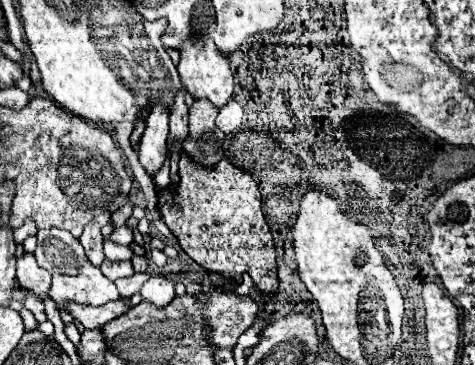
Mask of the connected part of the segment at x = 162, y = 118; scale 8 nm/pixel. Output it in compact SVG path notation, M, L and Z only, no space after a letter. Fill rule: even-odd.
M152 108L148 120L146 120L146 130L140 140L140 164L148 174L156 174L162 164L168 158L168 148L166 148L166 138L168 138L168 108Z

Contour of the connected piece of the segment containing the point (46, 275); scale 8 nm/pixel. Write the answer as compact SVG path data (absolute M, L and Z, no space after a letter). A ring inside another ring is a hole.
M24 254L16 262L16 278L18 282L32 290L32 292L48 292L52 274L36 264L36 258L32 254Z

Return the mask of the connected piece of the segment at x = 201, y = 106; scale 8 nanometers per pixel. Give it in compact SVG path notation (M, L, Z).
M196 100L190 108L190 136L184 140L182 150L200 166L214 166L224 158L224 132L214 124L216 114L218 108L210 100Z

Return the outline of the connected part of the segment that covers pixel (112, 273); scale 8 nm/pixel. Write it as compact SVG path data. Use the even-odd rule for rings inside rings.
M104 260L102 266L100 266L102 274L110 280L116 280L116 278L122 278L122 276L132 276L134 274L134 268L130 262L110 262L110 260Z

